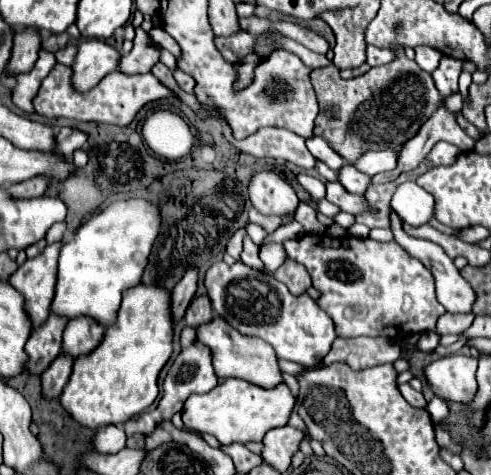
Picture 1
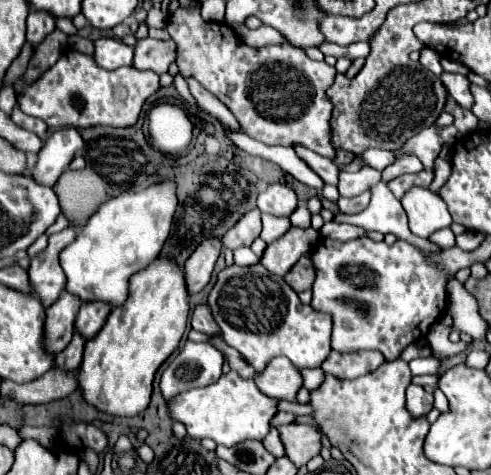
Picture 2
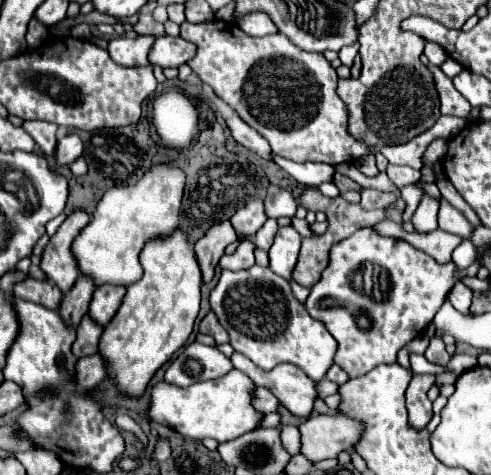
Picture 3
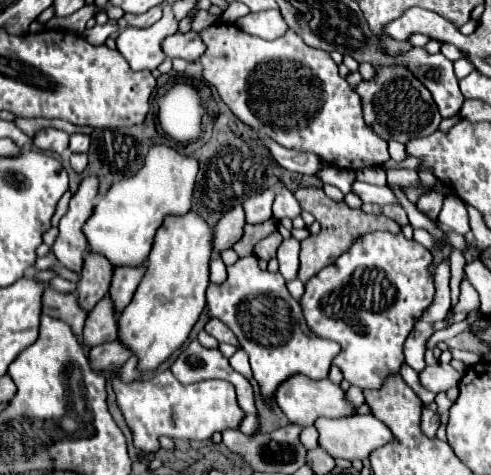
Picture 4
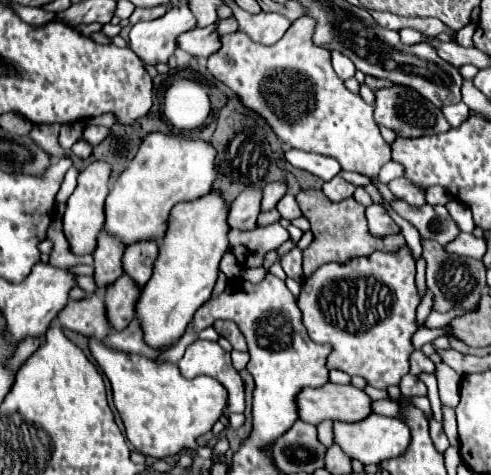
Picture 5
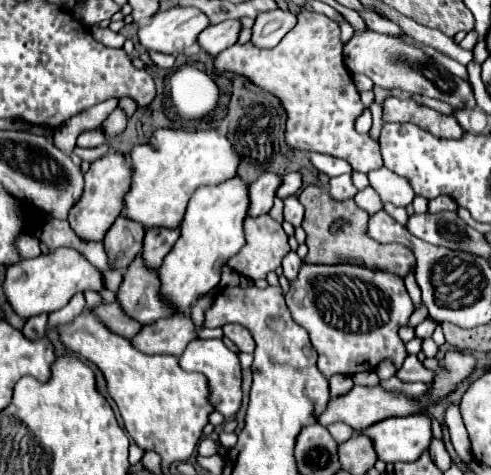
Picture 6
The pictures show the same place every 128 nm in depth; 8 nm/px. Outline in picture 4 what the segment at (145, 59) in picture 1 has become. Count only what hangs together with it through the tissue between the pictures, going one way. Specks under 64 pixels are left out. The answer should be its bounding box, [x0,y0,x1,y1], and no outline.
[162,32,206,62]

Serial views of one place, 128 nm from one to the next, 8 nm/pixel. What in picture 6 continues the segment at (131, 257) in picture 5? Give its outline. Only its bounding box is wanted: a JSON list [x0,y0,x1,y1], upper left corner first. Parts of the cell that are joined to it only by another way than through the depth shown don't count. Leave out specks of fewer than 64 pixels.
[140,228,178,268]

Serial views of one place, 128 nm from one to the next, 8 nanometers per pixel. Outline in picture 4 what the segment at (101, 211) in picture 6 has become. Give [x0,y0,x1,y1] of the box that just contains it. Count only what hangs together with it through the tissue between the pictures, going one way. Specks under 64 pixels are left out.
[52,176,98,272]

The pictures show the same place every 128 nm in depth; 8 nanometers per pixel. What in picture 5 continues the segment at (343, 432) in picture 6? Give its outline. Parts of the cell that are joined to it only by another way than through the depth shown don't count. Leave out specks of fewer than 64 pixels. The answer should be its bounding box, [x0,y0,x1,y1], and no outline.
[316,422,332,448]

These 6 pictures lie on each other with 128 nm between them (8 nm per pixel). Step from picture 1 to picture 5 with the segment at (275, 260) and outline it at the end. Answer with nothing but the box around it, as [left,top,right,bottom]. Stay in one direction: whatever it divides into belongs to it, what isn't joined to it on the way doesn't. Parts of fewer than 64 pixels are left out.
[280,248,304,280]

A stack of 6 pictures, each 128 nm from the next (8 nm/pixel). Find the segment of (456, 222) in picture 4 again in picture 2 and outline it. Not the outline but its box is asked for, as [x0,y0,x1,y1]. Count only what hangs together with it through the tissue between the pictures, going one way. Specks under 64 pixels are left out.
[430,158,456,250]

